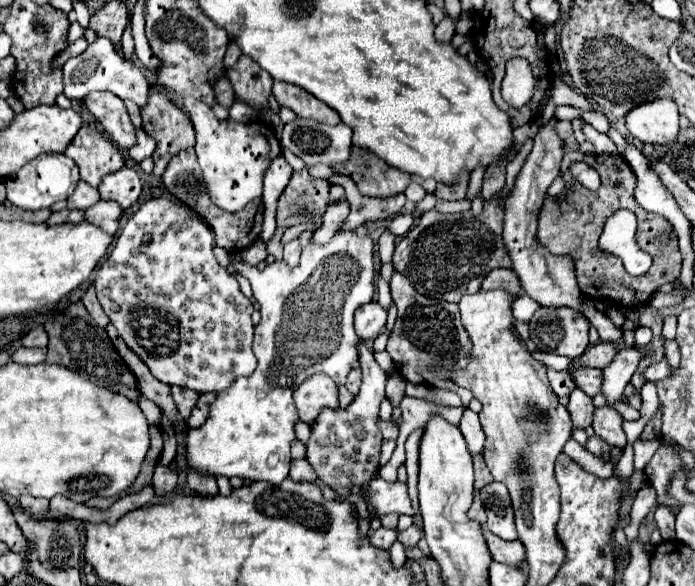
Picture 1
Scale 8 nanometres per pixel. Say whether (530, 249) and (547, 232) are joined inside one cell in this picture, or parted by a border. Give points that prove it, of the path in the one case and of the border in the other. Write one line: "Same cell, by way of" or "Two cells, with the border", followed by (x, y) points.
Two cells, with the border (546, 195), (544, 205), (538, 214), (538, 242), (545, 246), (552, 254), (568, 255), (573, 258), (581, 295)

